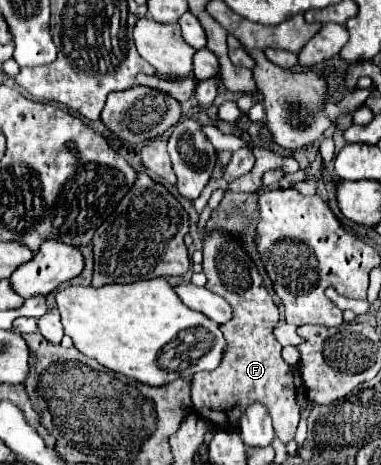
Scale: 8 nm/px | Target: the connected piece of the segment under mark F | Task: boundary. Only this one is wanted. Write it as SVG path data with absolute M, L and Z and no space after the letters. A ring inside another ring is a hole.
M205 234L203 256L203 272L207 276L205 286L211 292L223 296L233 306L233 320L221 324L227 350L219 368L193 376L191 400L195 412L201 414L201 418L211 420L211 424L219 430L235 432L239 428L239 418L251 404L259 402L269 410L275 436L287 444L295 438L299 424L299 404L291 366L281 358L281 344L273 336L273 328L279 322L279 310L271 294L265 290L257 268L249 264L249 258L239 242L227 242L227 238L207 238Z

